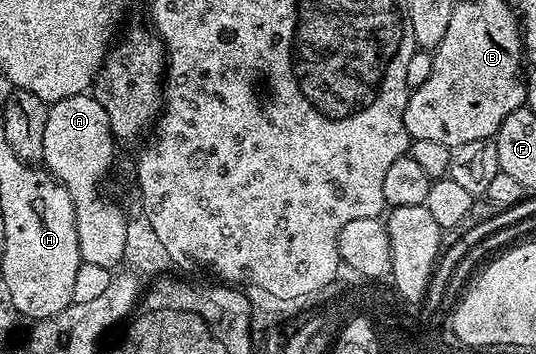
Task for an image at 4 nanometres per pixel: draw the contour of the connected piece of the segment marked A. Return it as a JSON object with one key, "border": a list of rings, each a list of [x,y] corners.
{"border":[[[94,93],[65,96],[65,100],[57,100],[48,105],[42,165],[67,189],[73,200],[80,259],[89,264],[101,264],[101,268],[109,271],[114,271],[122,263],[128,220],[124,207],[114,206],[109,199],[103,198],[102,192],[99,191],[103,177],[110,172],[111,165],[115,162],[115,145],[117,145],[117,139],[111,132],[109,116],[105,116],[105,108],[97,104]]]}

